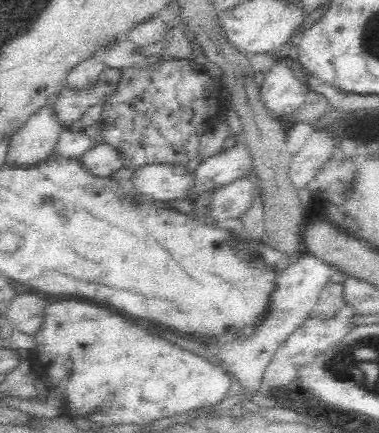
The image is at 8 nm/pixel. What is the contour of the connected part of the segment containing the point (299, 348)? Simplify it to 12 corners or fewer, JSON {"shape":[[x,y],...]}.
{"shape":[[351,308],[314,315],[281,343],[265,369],[265,389],[289,385],[295,367],[342,342]]}

